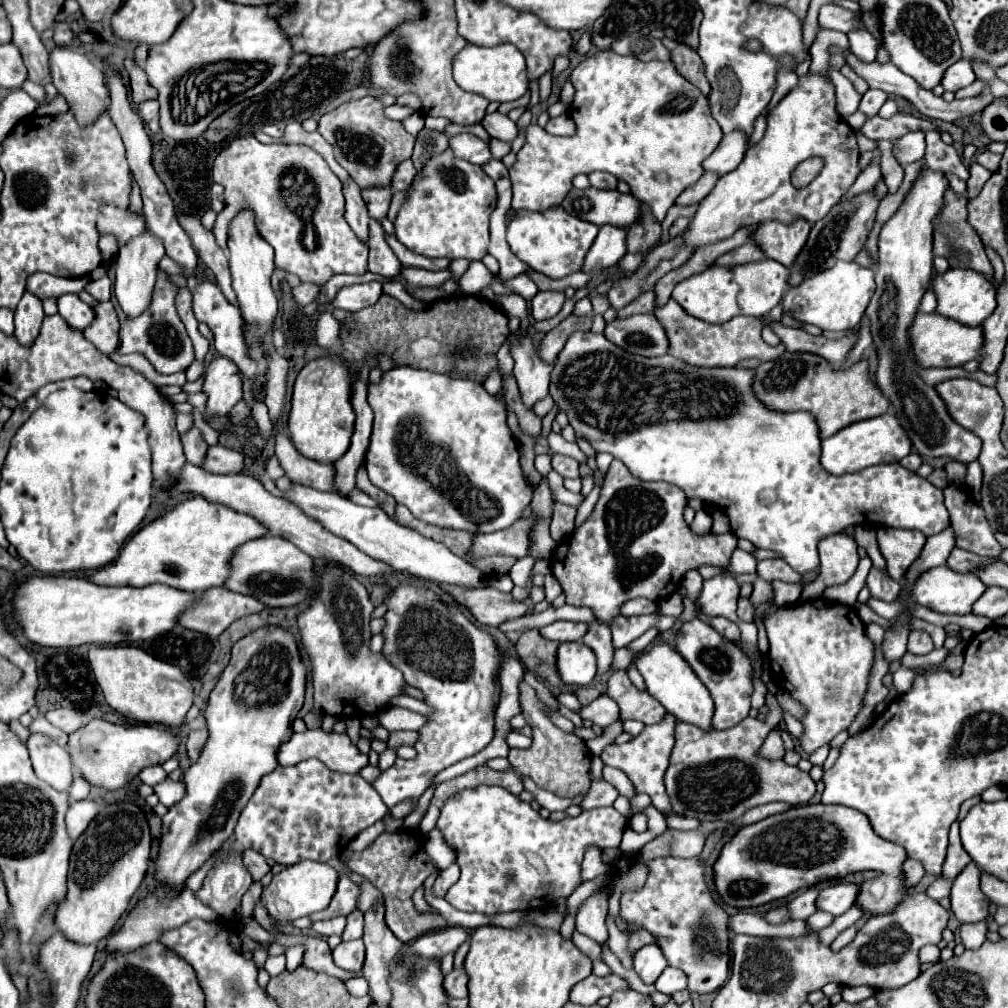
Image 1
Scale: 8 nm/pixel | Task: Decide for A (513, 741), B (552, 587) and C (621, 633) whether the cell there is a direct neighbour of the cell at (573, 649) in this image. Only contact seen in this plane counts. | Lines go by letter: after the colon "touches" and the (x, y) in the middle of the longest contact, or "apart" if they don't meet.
A: apart
B: apart
C: apart

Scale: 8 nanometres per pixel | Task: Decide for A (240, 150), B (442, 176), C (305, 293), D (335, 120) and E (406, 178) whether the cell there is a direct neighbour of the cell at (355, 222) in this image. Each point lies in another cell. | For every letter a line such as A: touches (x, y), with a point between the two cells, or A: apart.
A: touches (347, 221)
B: apart
C: apart
D: touches (356, 183)
E: apart

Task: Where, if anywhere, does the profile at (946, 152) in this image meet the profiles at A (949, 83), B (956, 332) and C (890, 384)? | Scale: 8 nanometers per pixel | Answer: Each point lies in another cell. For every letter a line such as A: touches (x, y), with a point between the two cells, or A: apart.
A: apart
B: apart
C: touches (934, 169)

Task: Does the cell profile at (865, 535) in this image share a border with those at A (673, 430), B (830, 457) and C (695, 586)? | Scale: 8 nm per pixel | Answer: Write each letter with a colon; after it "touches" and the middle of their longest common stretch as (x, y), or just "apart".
A: touches (866, 524)
B: apart
C: apart

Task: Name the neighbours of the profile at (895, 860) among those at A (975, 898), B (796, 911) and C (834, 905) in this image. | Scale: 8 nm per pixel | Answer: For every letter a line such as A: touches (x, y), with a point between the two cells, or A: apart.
A: apart
B: touches (812, 885)
C: touches (830, 880)

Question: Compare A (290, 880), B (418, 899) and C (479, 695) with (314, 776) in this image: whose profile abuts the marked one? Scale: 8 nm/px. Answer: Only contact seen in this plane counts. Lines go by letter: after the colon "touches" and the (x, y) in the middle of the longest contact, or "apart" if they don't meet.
A: touches (306, 860)
B: apart
C: touches (379, 796)

